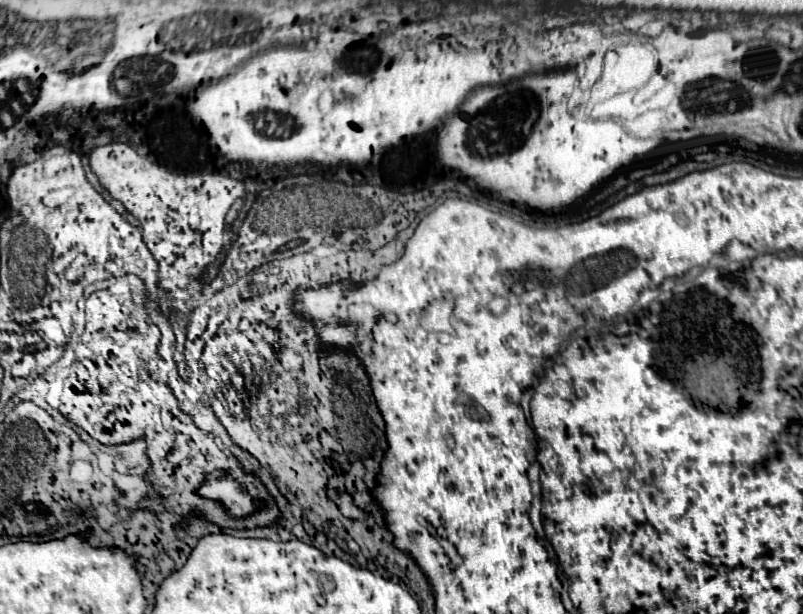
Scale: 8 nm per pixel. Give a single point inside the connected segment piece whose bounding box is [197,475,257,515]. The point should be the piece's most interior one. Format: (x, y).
(238, 502)

